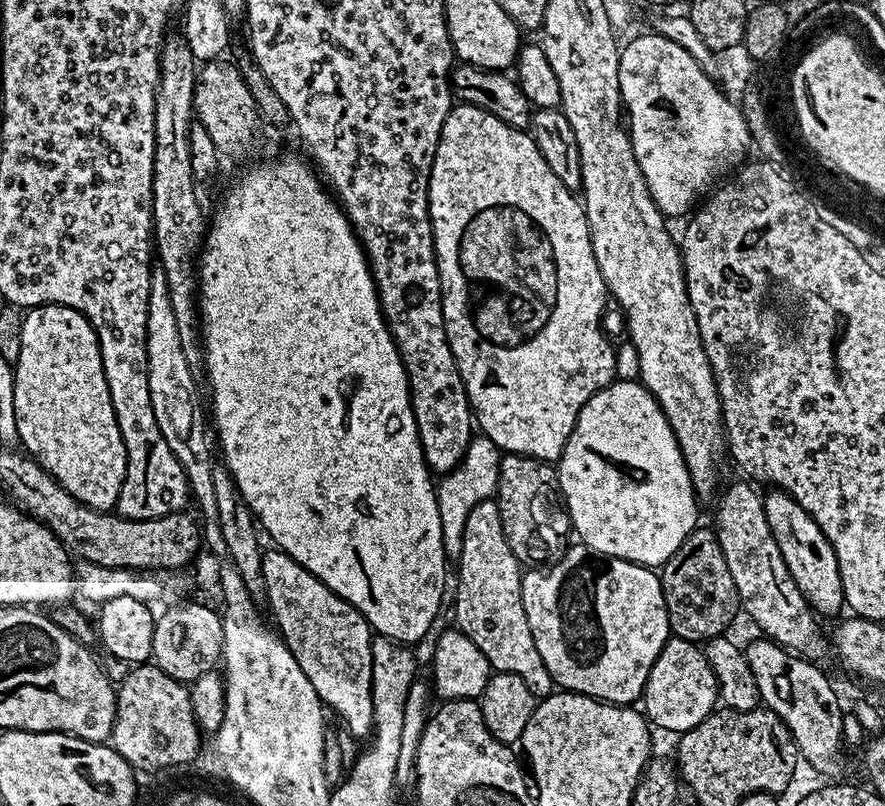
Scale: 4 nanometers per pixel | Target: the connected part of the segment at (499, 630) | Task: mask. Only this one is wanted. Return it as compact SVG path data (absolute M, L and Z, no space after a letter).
M495 499L474 506L466 518L462 556L454 580L455 576L455 627L464 632L478 650L482 650L489 669L518 674L537 698L551 696L554 681L550 670L546 670L546 662L542 662L542 654L538 654L538 646L534 646L534 634L530 634L530 622L526 622L526 610L522 606L522 564L506 542Z

